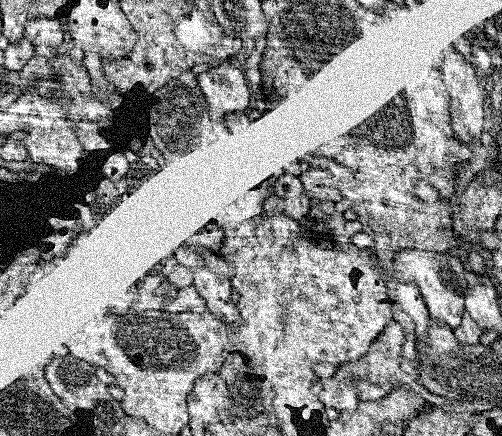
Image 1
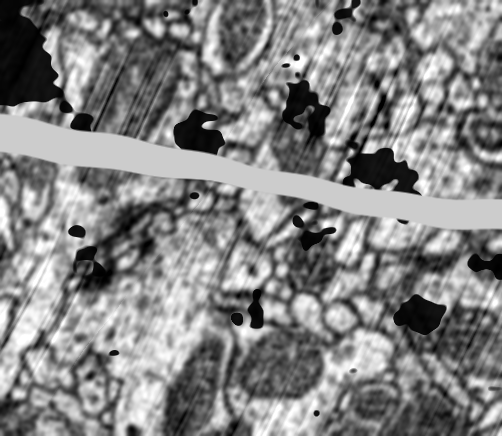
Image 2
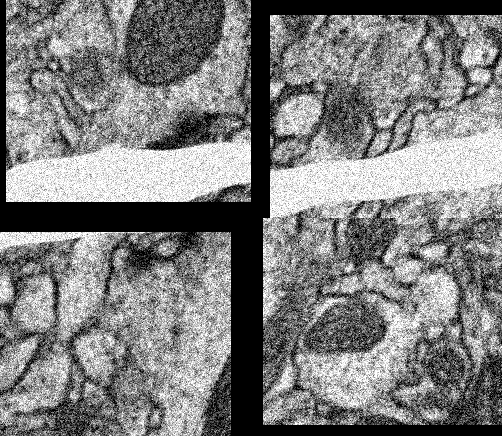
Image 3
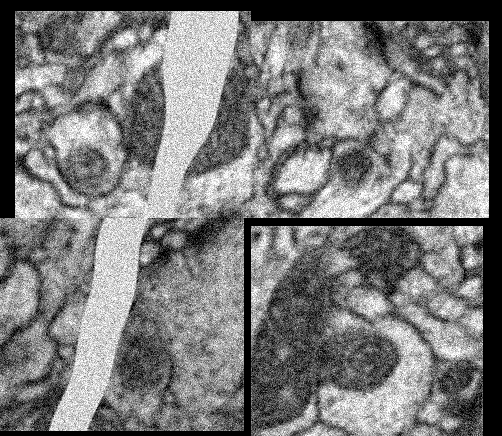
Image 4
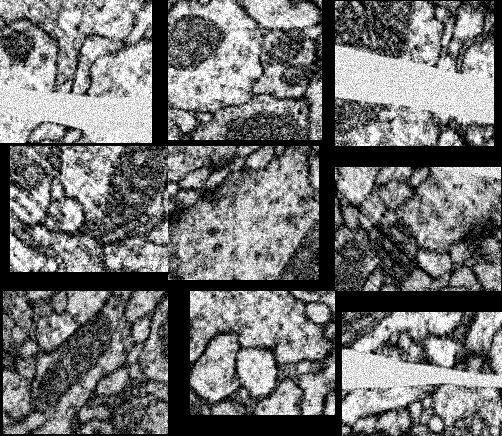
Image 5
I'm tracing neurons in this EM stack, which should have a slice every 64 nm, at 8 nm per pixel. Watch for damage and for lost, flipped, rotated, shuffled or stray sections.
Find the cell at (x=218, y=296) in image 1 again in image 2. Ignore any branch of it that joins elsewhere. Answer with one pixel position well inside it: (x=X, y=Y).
(x=249, y=264)

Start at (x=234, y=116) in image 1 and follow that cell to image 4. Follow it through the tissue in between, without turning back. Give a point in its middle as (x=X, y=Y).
(x=296, y=203)

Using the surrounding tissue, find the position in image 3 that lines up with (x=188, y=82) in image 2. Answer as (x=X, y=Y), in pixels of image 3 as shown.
(x=233, y=23)

